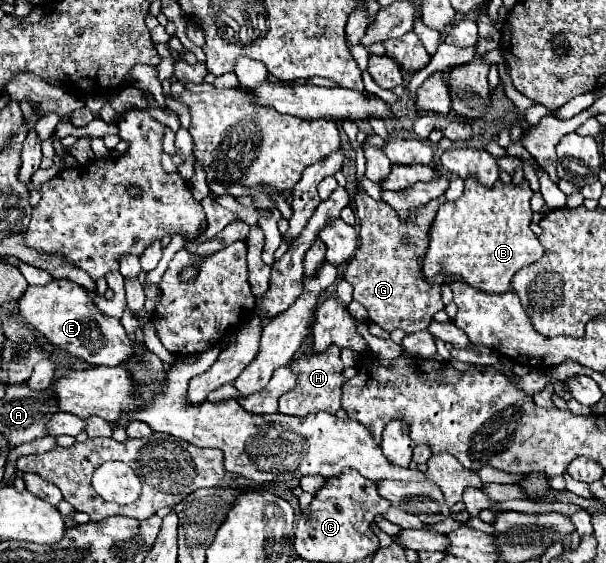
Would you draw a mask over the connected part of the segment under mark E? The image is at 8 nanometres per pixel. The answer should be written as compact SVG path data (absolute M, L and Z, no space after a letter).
M54 280L46 286L28 286L24 296L18 300L18 310L20 316L50 344L90 364L118 366L132 352L132 342L120 320L102 314L86 296L84 288L72 280Z

